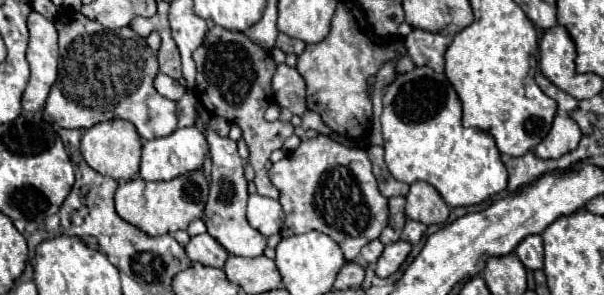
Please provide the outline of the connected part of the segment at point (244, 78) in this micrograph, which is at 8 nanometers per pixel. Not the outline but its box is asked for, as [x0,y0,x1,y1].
[194,27,294,199]

